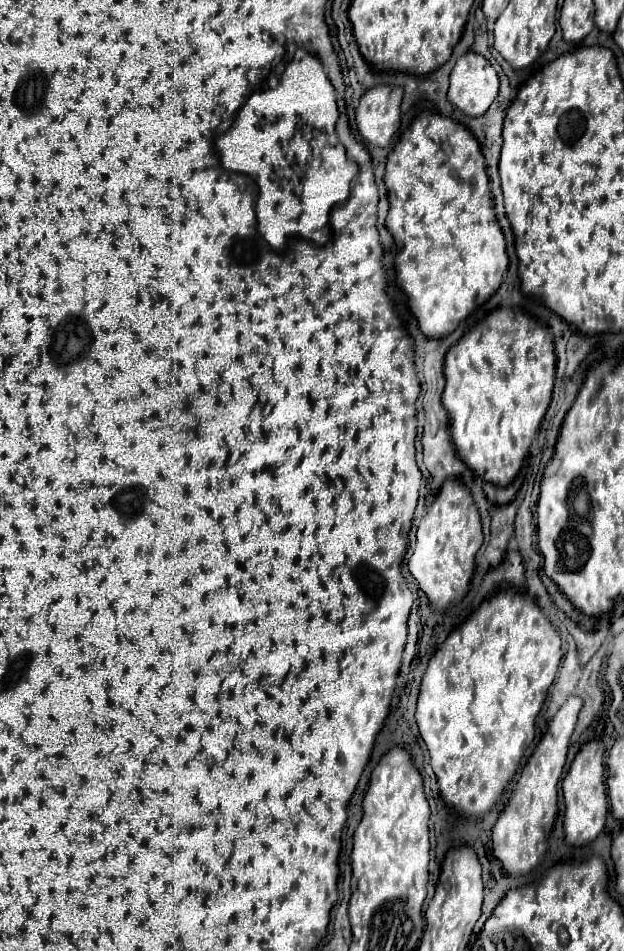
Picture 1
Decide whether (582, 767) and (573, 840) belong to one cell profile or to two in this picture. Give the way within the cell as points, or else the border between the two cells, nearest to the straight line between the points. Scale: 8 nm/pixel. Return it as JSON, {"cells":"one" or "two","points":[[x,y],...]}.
{"cells":"one","points":[[571,802]]}

